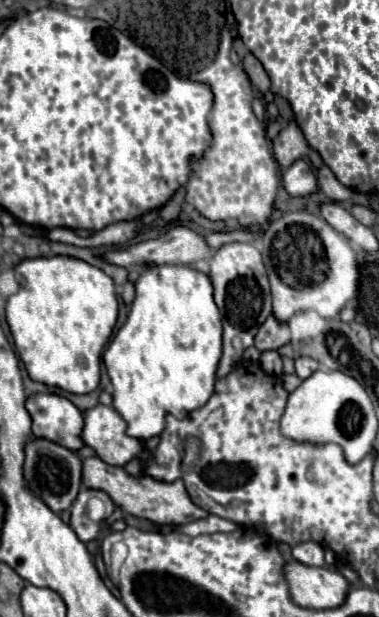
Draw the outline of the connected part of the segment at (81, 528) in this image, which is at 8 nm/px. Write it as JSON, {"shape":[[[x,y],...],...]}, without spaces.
{"shape":[[[82,487],[76,501],[72,503],[72,517],[70,517],[70,527],[76,531],[76,535],[80,537],[80,541],[88,543],[88,541],[94,541],[98,535],[100,535],[100,523],[92,521],[86,513],[86,501],[90,497],[100,497],[104,503],[106,503],[106,509],[114,509],[110,497],[104,493],[104,491],[96,491],[96,489],[86,489]]]}

